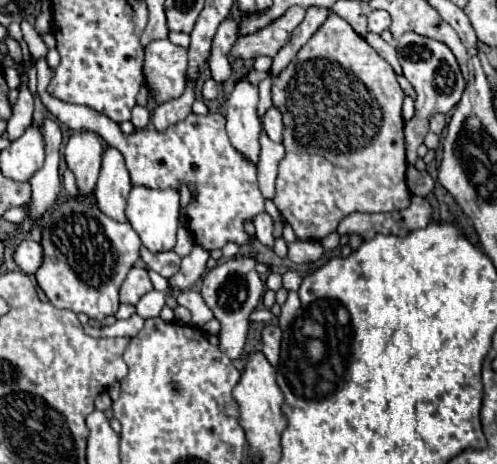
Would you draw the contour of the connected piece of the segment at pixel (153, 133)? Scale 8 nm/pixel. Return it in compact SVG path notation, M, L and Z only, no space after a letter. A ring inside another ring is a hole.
M47 58L35 62L37 68L37 92L49 112L69 126L71 130L91 130L99 134L109 146L117 148L127 164L131 182L149 188L179 188L179 182L187 182L189 188L197 190L195 200L187 206L187 228L191 230L195 242L207 250L223 248L225 242L249 244L249 236L243 230L243 220L255 218L263 212L263 196L257 188L257 166L249 162L239 150L233 150L229 136L225 134L225 116L215 112L207 116L189 114L185 120L169 126L165 132L157 130L137 130L133 134L123 134L117 122L107 116L87 108L73 106L51 98L47 94L47 84L55 74L55 68L47 64Z

